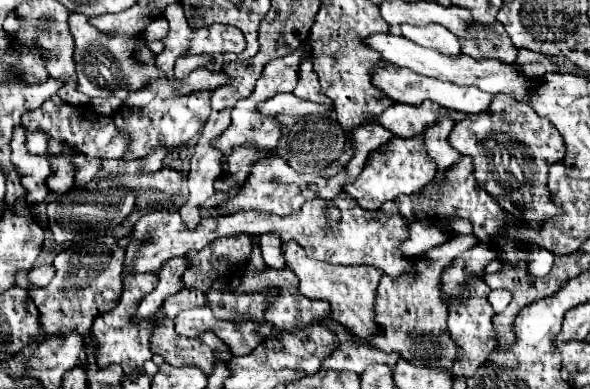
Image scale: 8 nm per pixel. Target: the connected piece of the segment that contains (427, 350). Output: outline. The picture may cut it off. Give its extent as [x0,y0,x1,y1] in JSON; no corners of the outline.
[357,236,479,370]

